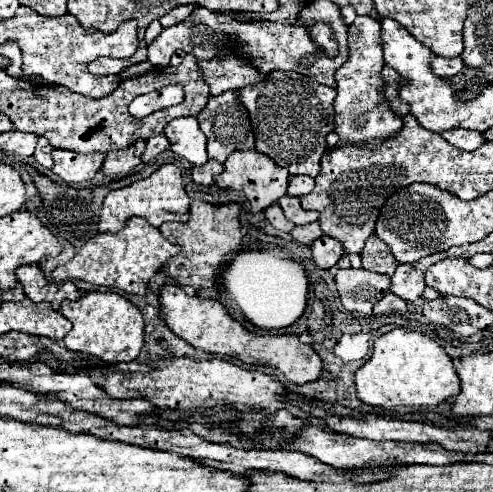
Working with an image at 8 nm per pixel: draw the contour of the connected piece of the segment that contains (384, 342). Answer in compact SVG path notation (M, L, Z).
M396 328L374 342L372 358L356 372L356 388L360 402L380 410L418 410L454 398L460 392L460 378L454 370L452 358L440 344L420 332Z

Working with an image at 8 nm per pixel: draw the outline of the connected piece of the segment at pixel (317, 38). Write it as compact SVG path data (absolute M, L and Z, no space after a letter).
M314 22L308 26L308 32L310 32L310 38L322 48L322 52L330 58L334 58L338 54L338 42L332 34L332 28L328 28L326 22Z

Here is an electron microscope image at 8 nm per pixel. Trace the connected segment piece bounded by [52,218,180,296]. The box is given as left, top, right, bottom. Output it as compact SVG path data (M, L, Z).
M130 218L126 228L118 234L96 234L90 238L82 250L64 266L58 266L52 276L54 282L62 284L66 280L84 280L94 286L118 288L128 294L144 296L150 278L162 268L162 264L180 254L180 246L168 242L160 230L152 228L144 218Z

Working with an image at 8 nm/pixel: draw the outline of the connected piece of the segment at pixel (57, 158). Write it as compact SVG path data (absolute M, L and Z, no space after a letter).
M54 150L52 158L54 158L52 172L70 184L80 184L80 182L92 180L104 162L104 154L100 154L100 152L76 154L76 152L68 152L68 150Z

